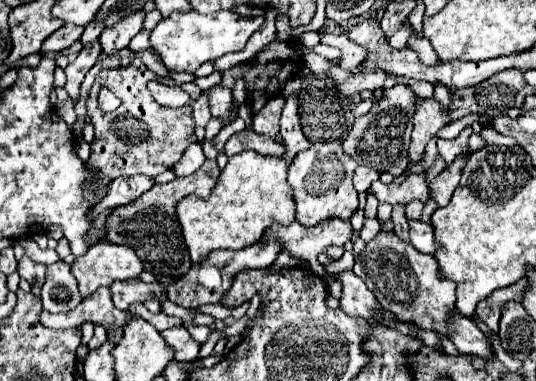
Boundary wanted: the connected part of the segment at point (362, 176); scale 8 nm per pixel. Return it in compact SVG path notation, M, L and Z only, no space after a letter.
M358 166L358 168L356 168L356 174L354 174L354 188L356 188L358 192L366 192L366 190L370 188L370 184L372 184L374 180L378 180L378 178L380 178L378 172L374 172L374 170L366 168L366 166Z

